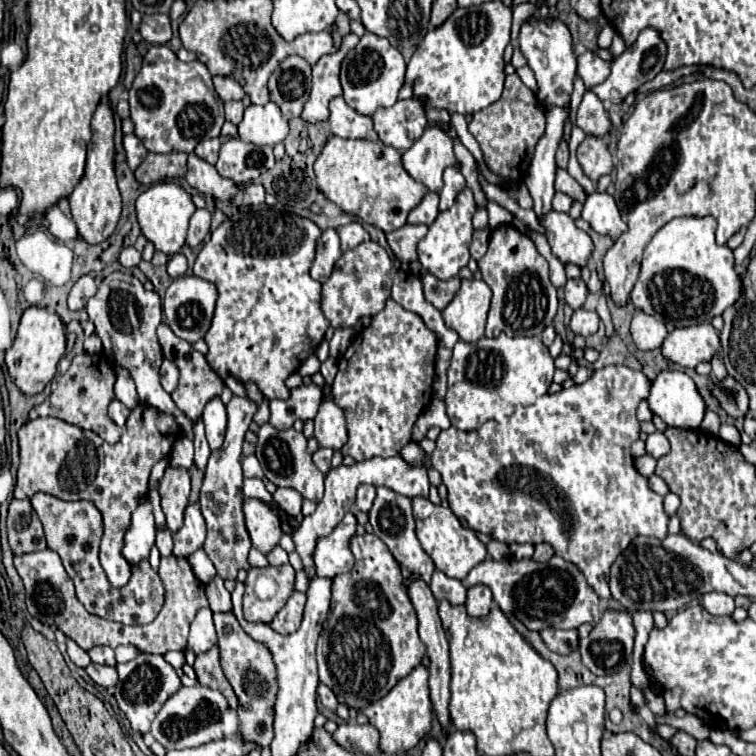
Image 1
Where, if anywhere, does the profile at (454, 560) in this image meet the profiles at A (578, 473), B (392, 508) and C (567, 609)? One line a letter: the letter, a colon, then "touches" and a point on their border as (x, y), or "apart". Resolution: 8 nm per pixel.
A: touches (454, 513)
B: touches (418, 538)
C: touches (472, 568)

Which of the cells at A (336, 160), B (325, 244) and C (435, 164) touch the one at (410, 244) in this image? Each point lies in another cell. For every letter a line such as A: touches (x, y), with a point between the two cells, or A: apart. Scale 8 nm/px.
A: touches (396, 228)
B: apart
C: apart

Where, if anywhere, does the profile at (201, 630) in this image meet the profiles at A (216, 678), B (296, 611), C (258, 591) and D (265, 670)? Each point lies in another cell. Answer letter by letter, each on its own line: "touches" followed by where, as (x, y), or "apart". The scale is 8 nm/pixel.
A: touches (206, 651)
B: apart
C: apart
D: touches (215, 629)

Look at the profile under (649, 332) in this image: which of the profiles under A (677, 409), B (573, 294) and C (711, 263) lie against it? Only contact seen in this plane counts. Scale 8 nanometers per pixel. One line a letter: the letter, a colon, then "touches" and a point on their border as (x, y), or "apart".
A: apart
B: apart
C: touches (654, 316)

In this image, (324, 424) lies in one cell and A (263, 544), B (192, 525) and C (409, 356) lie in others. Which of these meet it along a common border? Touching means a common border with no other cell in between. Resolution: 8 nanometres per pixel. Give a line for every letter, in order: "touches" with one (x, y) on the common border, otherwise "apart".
A: apart
B: apart
C: touches (344, 418)

